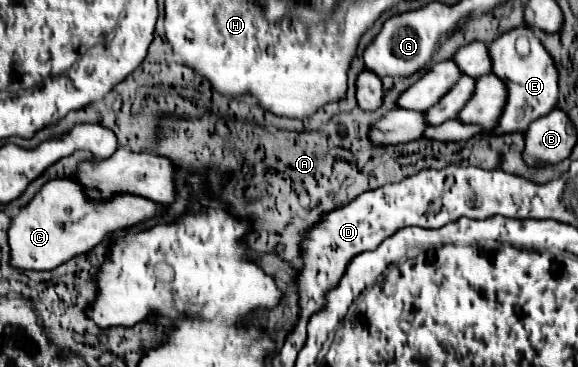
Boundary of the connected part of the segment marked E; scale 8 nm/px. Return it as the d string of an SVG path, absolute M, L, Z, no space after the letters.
M516 27L506 31L488 45L492 57L492 73L504 79L508 87L508 103L494 133L526 131L532 121L548 115L558 103L558 69L552 55L530 27Z

